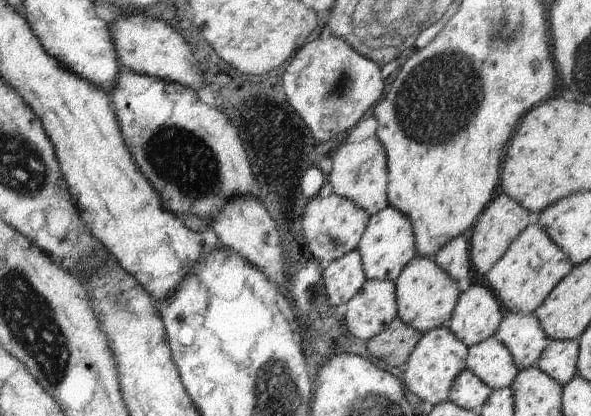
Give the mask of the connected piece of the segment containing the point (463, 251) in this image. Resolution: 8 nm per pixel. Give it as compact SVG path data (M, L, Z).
M463 234L448 242L433 260L453 279L465 280L471 272L468 239Z

